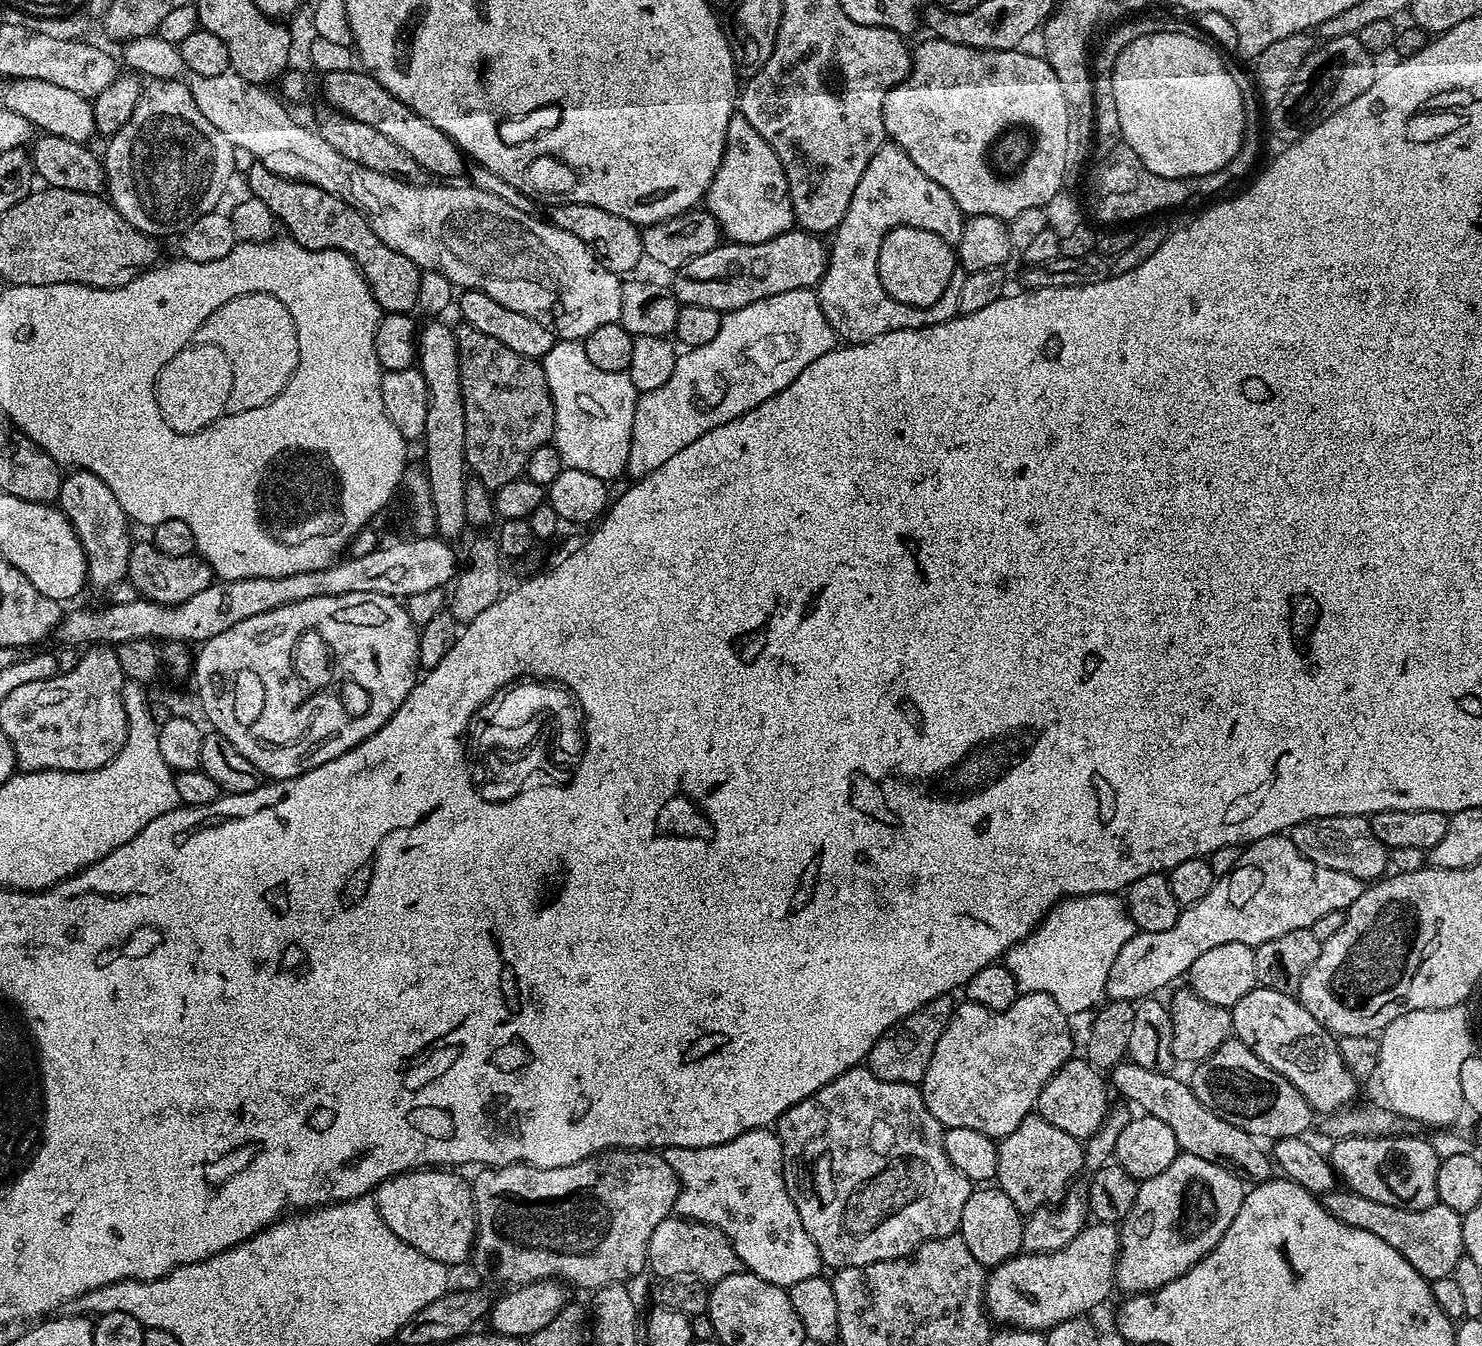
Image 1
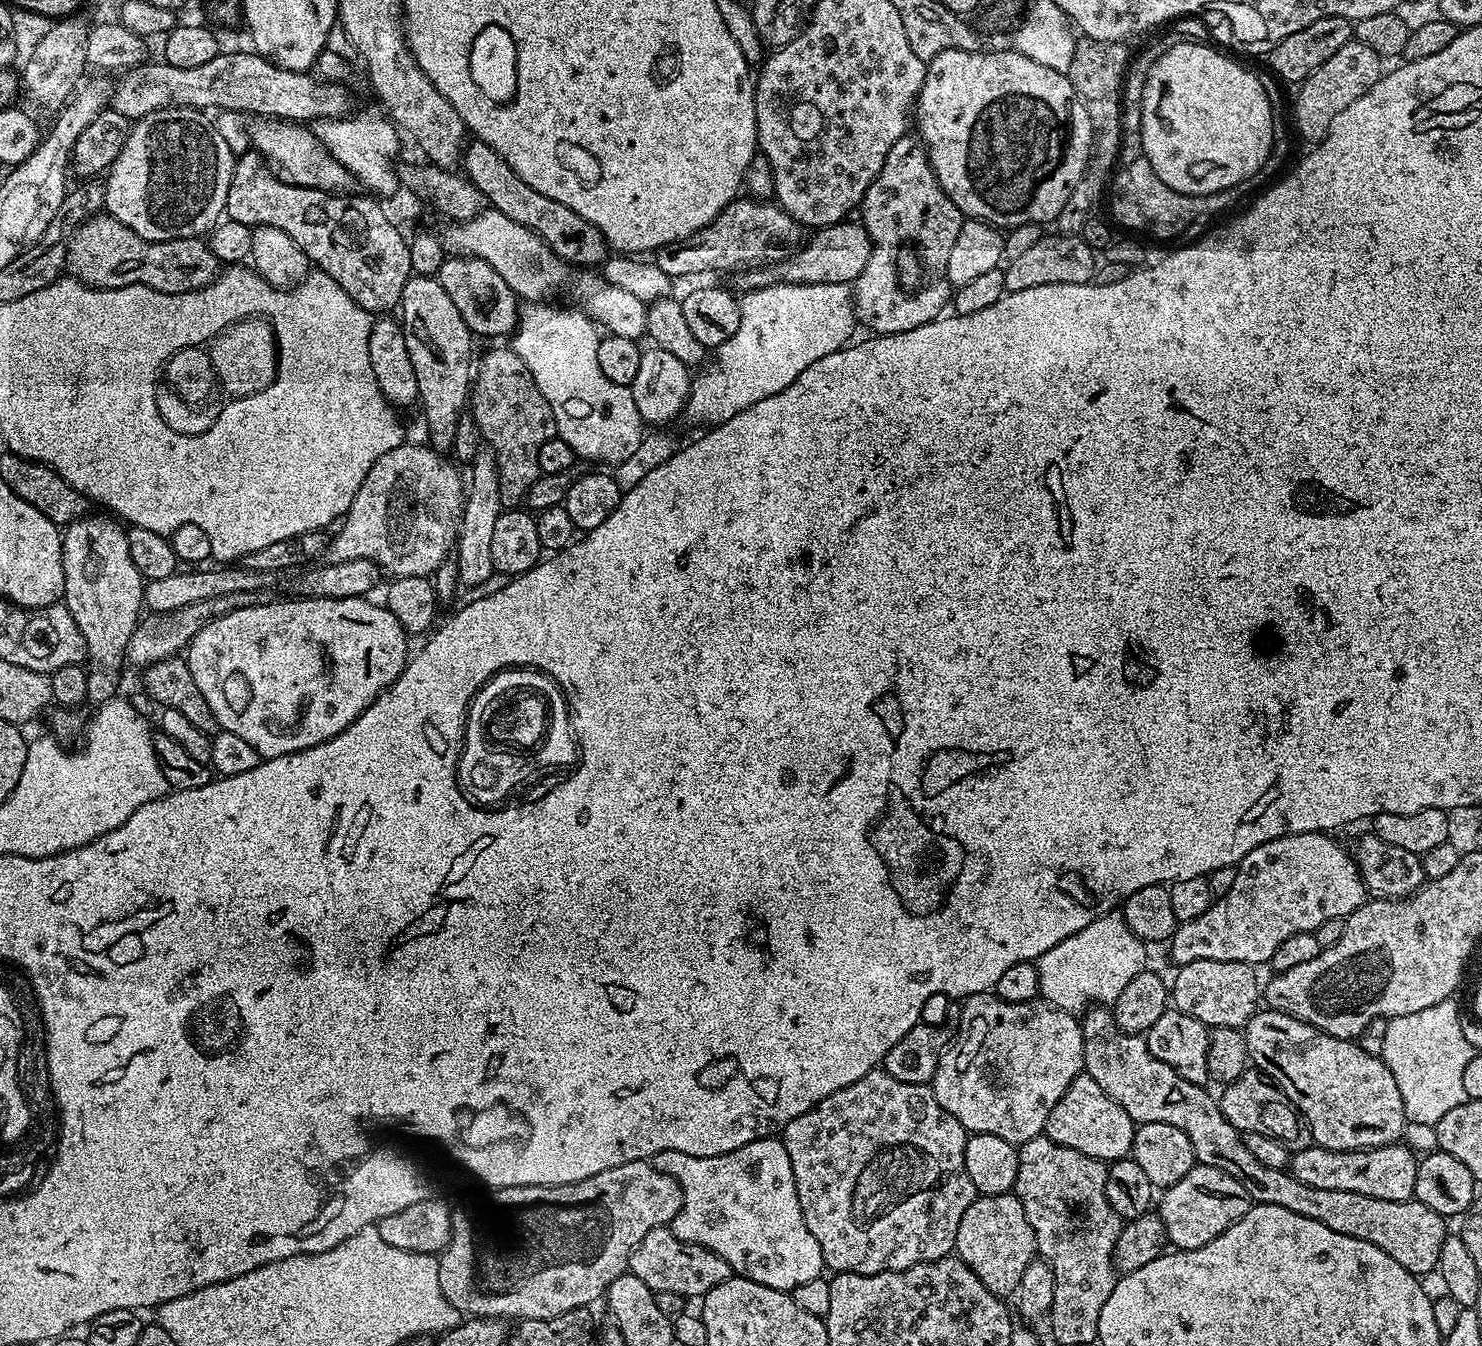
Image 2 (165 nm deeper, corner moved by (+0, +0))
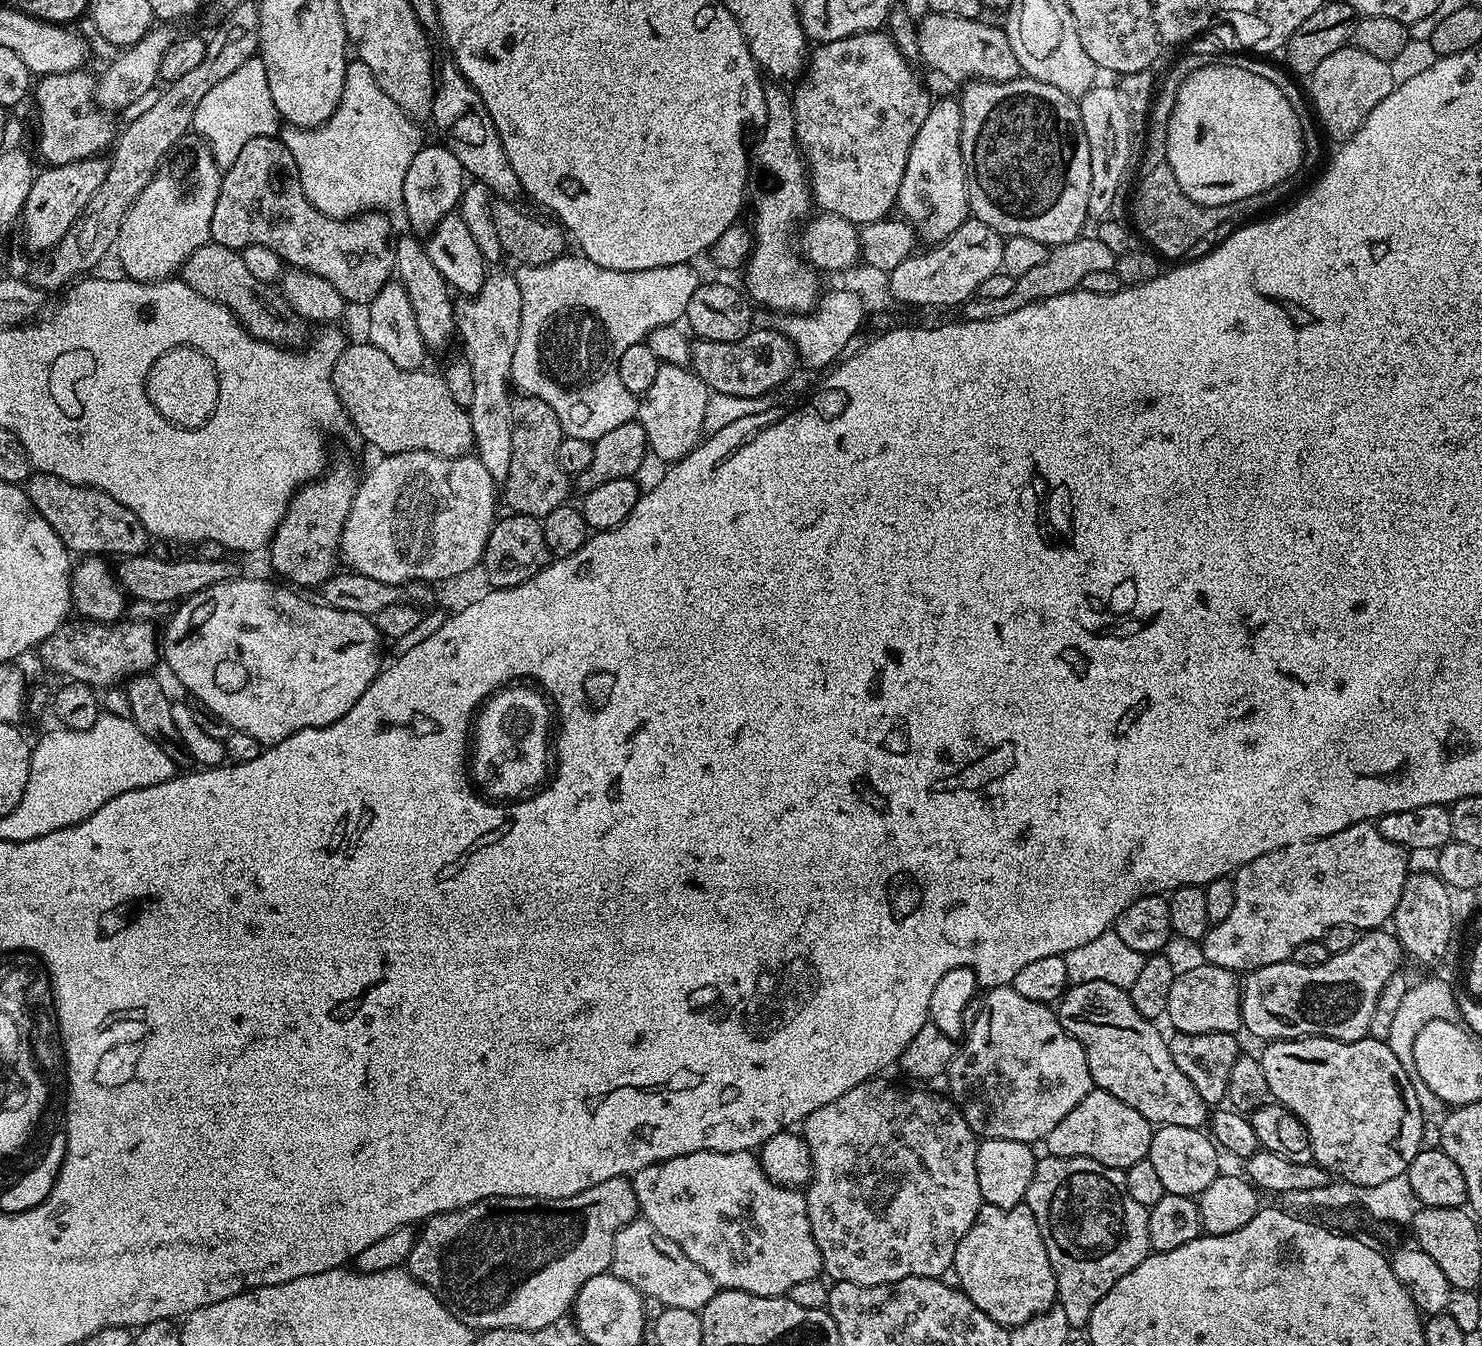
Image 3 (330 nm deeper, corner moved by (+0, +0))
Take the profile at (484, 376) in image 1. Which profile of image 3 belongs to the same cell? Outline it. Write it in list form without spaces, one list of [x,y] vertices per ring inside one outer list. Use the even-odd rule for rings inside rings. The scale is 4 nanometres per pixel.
[[[517,395],[511,401],[512,405],[512,453],[510,454],[510,470],[508,477],[502,482],[502,500],[508,503],[507,511],[517,516],[534,516],[543,518],[550,514],[558,505],[569,499],[570,478],[558,466],[558,442],[565,436],[564,429],[560,427],[560,419],[537,396]]]

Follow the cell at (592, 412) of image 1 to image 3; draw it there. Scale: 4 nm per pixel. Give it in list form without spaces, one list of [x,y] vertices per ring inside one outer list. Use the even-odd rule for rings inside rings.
[[[565,254],[559,256],[557,260],[551,260],[545,264],[529,264],[515,269],[514,275],[518,286],[522,290],[522,322],[518,330],[518,346],[514,346],[514,362],[512,363],[511,383],[520,387],[519,391],[525,396],[537,396],[554,414],[560,419],[560,427],[564,429],[566,436],[574,438],[586,438],[595,441],[602,438],[602,434],[610,434],[618,426],[626,422],[636,420],[638,416],[638,398],[622,386],[622,378],[618,378],[618,358],[622,358],[623,352],[635,344],[643,344],[647,341],[648,335],[655,328],[662,327],[663,324],[676,324],[677,321],[687,313],[688,303],[694,290],[702,283],[702,276],[692,269],[691,263],[675,264],[674,266],[658,266],[650,270],[634,270],[633,272],[623,272],[622,270],[606,270],[594,262],[590,262],[582,254]]]

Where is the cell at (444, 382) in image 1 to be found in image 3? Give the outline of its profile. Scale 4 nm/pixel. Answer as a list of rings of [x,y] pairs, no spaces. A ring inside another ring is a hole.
[[[412,234],[407,235],[395,241],[394,272],[410,298],[410,306],[414,308],[414,322],[418,322],[418,334],[422,334],[425,349],[444,348],[451,342],[452,336],[454,340],[457,335],[454,296],[448,283],[442,278],[442,274],[438,274],[434,262],[430,262],[425,241]]]

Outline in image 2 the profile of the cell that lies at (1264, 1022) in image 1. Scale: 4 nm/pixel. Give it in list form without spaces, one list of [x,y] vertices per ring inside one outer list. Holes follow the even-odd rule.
[[[1257,1010],[1251,1018],[1248,1019],[1247,1024],[1242,1029],[1246,1046],[1248,1047],[1249,1061],[1263,1075],[1267,1076],[1273,1084],[1277,1084],[1279,1088],[1286,1094],[1286,1098],[1300,1113],[1303,1123],[1312,1131],[1312,1136],[1319,1147],[1326,1150],[1338,1150],[1339,1152],[1353,1152],[1354,1150],[1366,1150],[1367,1148],[1377,1148],[1378,1146],[1386,1146],[1387,1144],[1397,1143],[1404,1135],[1404,1107],[1402,1106],[1402,1094],[1398,1091],[1398,1082],[1394,1082],[1394,1074],[1390,1074],[1390,1070],[1384,1065],[1383,1059],[1378,1056],[1371,1056],[1366,1054],[1366,1050],[1362,1050],[1359,1043],[1355,1039],[1343,1040],[1337,1036],[1326,1034],[1321,1028],[1316,1028],[1312,1024],[1302,1022],[1298,1018],[1294,1018],[1290,1014],[1282,1014],[1281,1012],[1274,1012],[1271,1010]]]

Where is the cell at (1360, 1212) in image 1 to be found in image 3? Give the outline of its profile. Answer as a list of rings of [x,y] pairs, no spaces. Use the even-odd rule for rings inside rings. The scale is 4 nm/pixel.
[[[1082,982],[1069,987],[1055,1005],[1064,1029],[1084,1047],[1095,1087],[1114,1094],[1138,1110],[1154,1126],[1186,1126],[1203,1129],[1210,1120],[1210,1105],[1194,1090],[1190,1078],[1174,1066],[1168,1040],[1150,1021],[1136,1012],[1125,989],[1110,982]]]

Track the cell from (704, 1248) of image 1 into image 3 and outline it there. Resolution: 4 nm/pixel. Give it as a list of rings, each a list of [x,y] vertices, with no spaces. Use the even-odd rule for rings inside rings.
[[[643,1218],[630,1221],[616,1232],[610,1271],[613,1276],[622,1278],[622,1282],[630,1282],[641,1296],[660,1299],[665,1308],[678,1306],[682,1310],[700,1312],[718,1291],[714,1278],[710,1278],[702,1266],[690,1262],[678,1245],[670,1242],[670,1238],[662,1238]]]

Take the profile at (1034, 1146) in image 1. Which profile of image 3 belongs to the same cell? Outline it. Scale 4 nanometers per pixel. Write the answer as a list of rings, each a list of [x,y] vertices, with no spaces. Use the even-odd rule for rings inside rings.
[[[1044,1154],[1037,1159],[1034,1178],[1030,1178],[1030,1186],[1024,1195],[1024,1203],[1027,1204],[1028,1209],[1034,1214],[1034,1218],[1038,1222],[1038,1230],[1042,1230],[1042,1238],[1046,1242],[1046,1254],[1050,1254],[1050,1262],[1052,1263],[1054,1278],[1056,1279],[1058,1306],[1062,1310],[1062,1314],[1066,1314],[1066,1322],[1073,1329],[1083,1329],[1088,1323],[1090,1314],[1094,1314],[1094,1306],[1098,1306],[1098,1302],[1102,1302],[1102,1298],[1106,1294],[1110,1294],[1114,1282],[1118,1282],[1118,1278],[1130,1274],[1130,1270],[1134,1270],[1134,1266],[1138,1266],[1138,1262],[1142,1262],[1152,1252],[1150,1222],[1148,1221],[1150,1209],[1142,1206],[1142,1202],[1135,1200],[1130,1194],[1130,1190],[1126,1190],[1124,1173],[1125,1169],[1123,1168],[1102,1166],[1102,1162],[1094,1162],[1090,1158],[1062,1158],[1061,1156]]]

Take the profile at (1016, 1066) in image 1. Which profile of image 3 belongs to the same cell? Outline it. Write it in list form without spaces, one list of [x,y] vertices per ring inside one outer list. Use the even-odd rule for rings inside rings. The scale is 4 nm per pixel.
[[[1011,986],[993,988],[985,996],[988,997],[981,1002],[980,1009],[976,1012],[976,1017],[973,1020],[971,1017],[970,1023],[966,1028],[966,1035],[963,1037],[962,1043],[959,1045],[956,1055],[953,1056],[946,1073],[948,1088],[952,1091],[950,1093],[951,1099],[956,1107],[960,1109],[960,1113],[964,1115],[966,1122],[972,1128],[972,1131],[976,1133],[977,1137],[989,1140],[1006,1138],[1014,1142],[1031,1145],[1035,1145],[1037,1143],[1036,1140],[1040,1140],[1040,1142],[1047,1141],[1050,1130],[1054,1130],[1054,1126],[1058,1126],[1058,1122],[1062,1122],[1062,1118],[1066,1118],[1066,1114],[1070,1114],[1070,1110],[1074,1110],[1074,1106],[1078,1106],[1078,1102],[1082,1102],[1082,1098],[1086,1098],[1086,1094],[1091,1092],[1094,1087],[1084,1047],[1064,1029],[1062,1022],[1056,1017],[1055,1011],[1049,1005],[1042,1002],[1030,1002],[1030,998],[1022,998],[1022,994],[1015,992]]]

